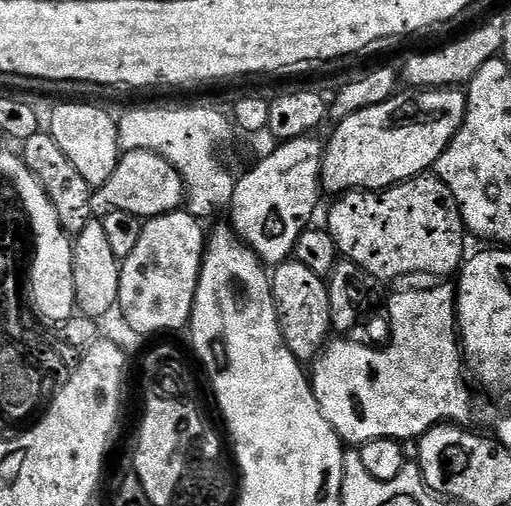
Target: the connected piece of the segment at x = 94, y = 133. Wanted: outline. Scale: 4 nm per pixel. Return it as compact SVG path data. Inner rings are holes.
M58 104L53 105L50 136L56 138L56 146L64 150L68 162L76 166L80 178L90 184L91 189L98 190L116 170L120 157L118 146L118 122L102 108L94 104Z

